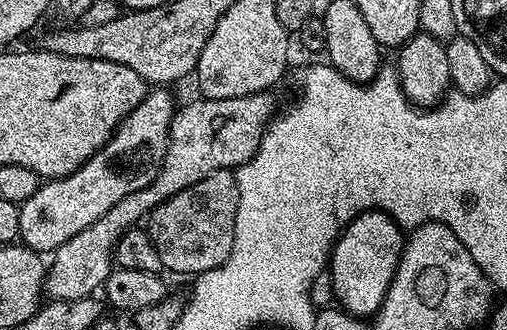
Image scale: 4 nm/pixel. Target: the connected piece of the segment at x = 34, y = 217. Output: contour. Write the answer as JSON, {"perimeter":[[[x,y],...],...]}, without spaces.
{"perimeter":[[[155,88],[148,92],[141,100],[141,104],[137,104],[137,108],[133,108],[133,112],[129,112],[127,119],[116,128],[113,137],[92,158],[85,160],[85,164],[81,164],[81,168],[77,168],[64,178],[44,181],[37,188],[37,192],[33,192],[33,196],[29,196],[29,200],[21,203],[19,208],[21,228],[18,241],[22,245],[28,246],[36,252],[44,252],[43,250],[53,252],[57,248],[61,248],[61,244],[65,244],[65,240],[73,240],[73,236],[77,236],[77,232],[89,228],[89,224],[97,224],[97,220],[101,220],[101,216],[105,216],[105,212],[109,212],[109,208],[113,208],[113,204],[125,200],[125,196],[129,196],[129,192],[137,192],[141,188],[151,185],[152,180],[158,176],[159,169],[163,166],[169,144],[169,128],[177,109],[177,102],[171,99],[171,94],[167,90],[170,89]]]}

